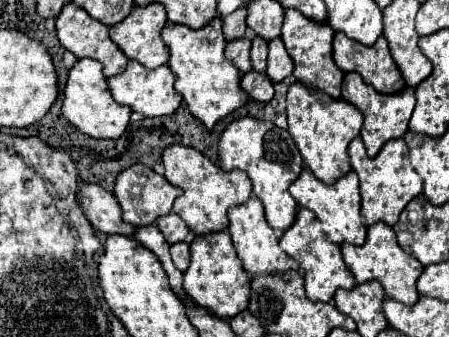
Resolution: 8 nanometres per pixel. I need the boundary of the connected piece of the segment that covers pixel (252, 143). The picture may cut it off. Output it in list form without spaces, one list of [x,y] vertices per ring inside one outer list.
[[[251,117],[237,119],[221,135],[219,161],[221,161],[221,169],[225,169],[225,171],[233,171],[233,167],[235,167],[249,175],[249,179],[253,183],[253,191],[255,191],[253,195],[261,199],[261,203],[265,207],[265,219],[269,221],[269,225],[273,229],[283,233],[287,227],[291,227],[291,223],[297,217],[299,207],[297,207],[295,199],[287,193],[287,189],[301,175],[303,159],[299,155],[299,149],[293,143],[289,131],[283,131],[283,129],[275,127],[273,123],[257,121]]]

